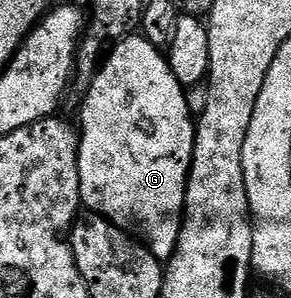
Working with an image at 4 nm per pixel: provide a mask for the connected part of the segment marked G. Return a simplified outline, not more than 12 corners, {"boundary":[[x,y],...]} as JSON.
{"boundary":[[141,34],[83,100],[82,207],[161,262],[195,156],[188,93]]}

